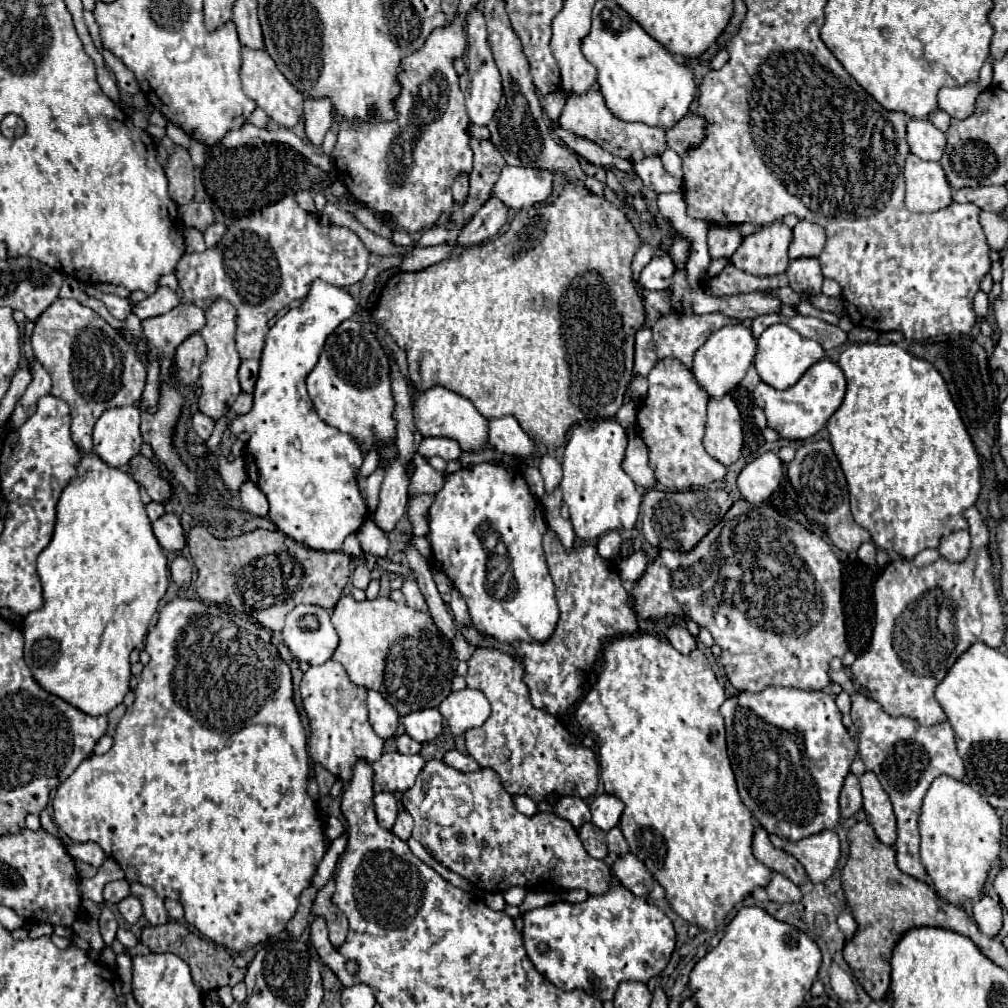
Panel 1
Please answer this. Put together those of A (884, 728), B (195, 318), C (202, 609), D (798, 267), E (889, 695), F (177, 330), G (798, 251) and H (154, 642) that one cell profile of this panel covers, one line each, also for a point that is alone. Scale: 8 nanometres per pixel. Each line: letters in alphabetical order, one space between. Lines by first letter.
A
B F
C H
D
E
G

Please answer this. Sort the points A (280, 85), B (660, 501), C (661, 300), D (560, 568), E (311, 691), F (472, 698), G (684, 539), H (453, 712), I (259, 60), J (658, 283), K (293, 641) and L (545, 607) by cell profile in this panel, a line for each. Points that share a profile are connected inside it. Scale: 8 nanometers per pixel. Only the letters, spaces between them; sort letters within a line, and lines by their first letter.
A I
B G
C
D
E
F H
J
K
L

